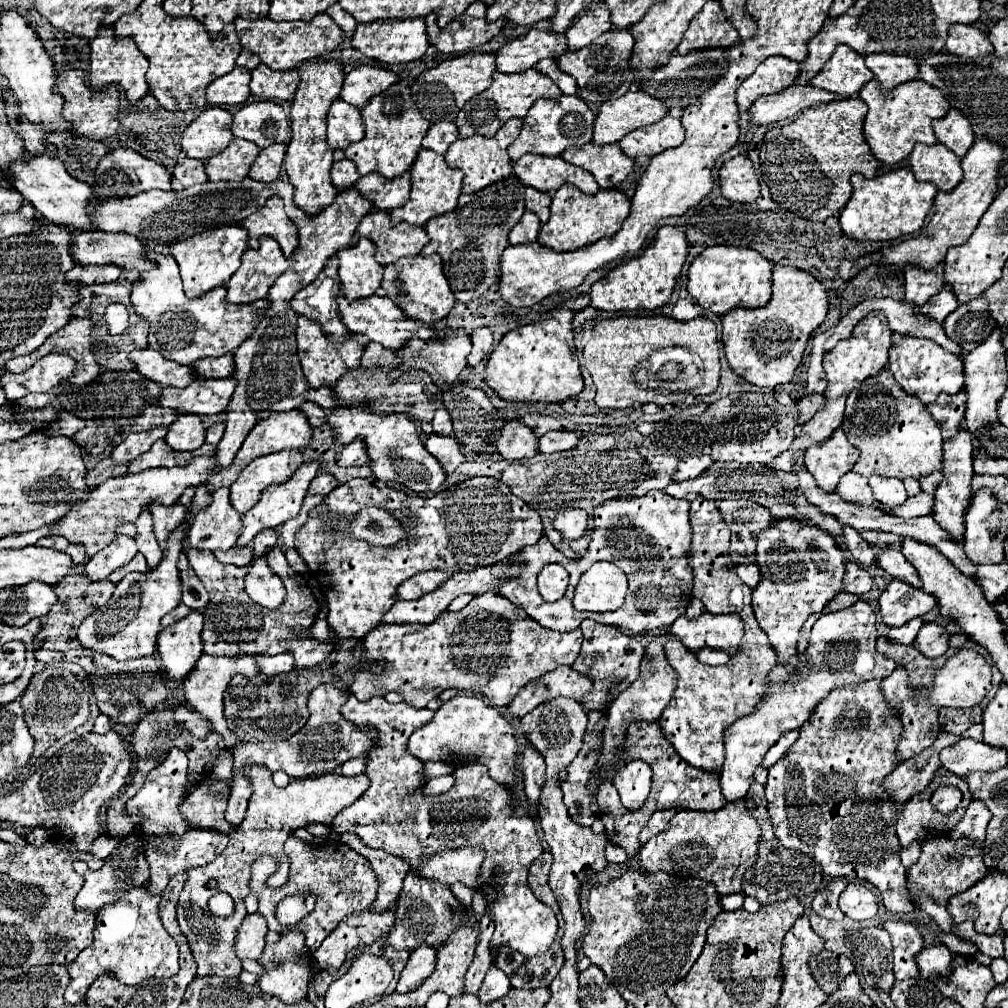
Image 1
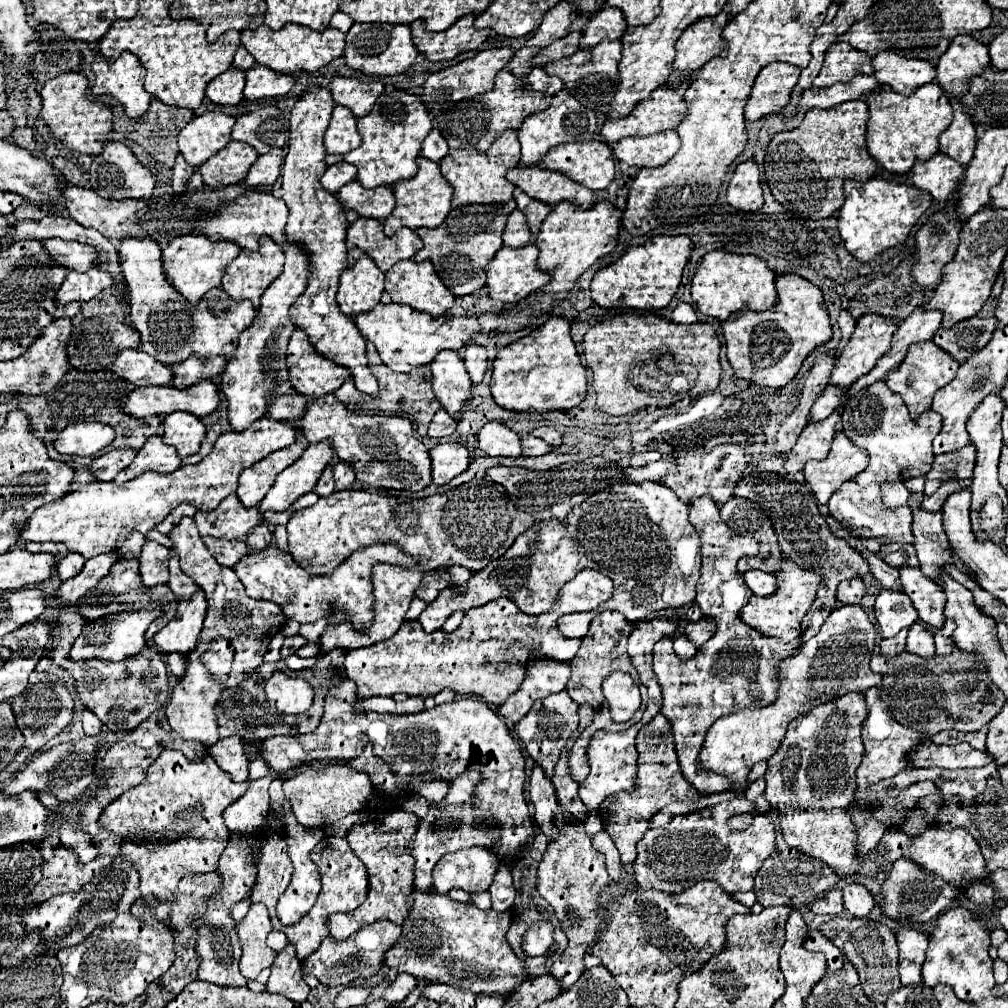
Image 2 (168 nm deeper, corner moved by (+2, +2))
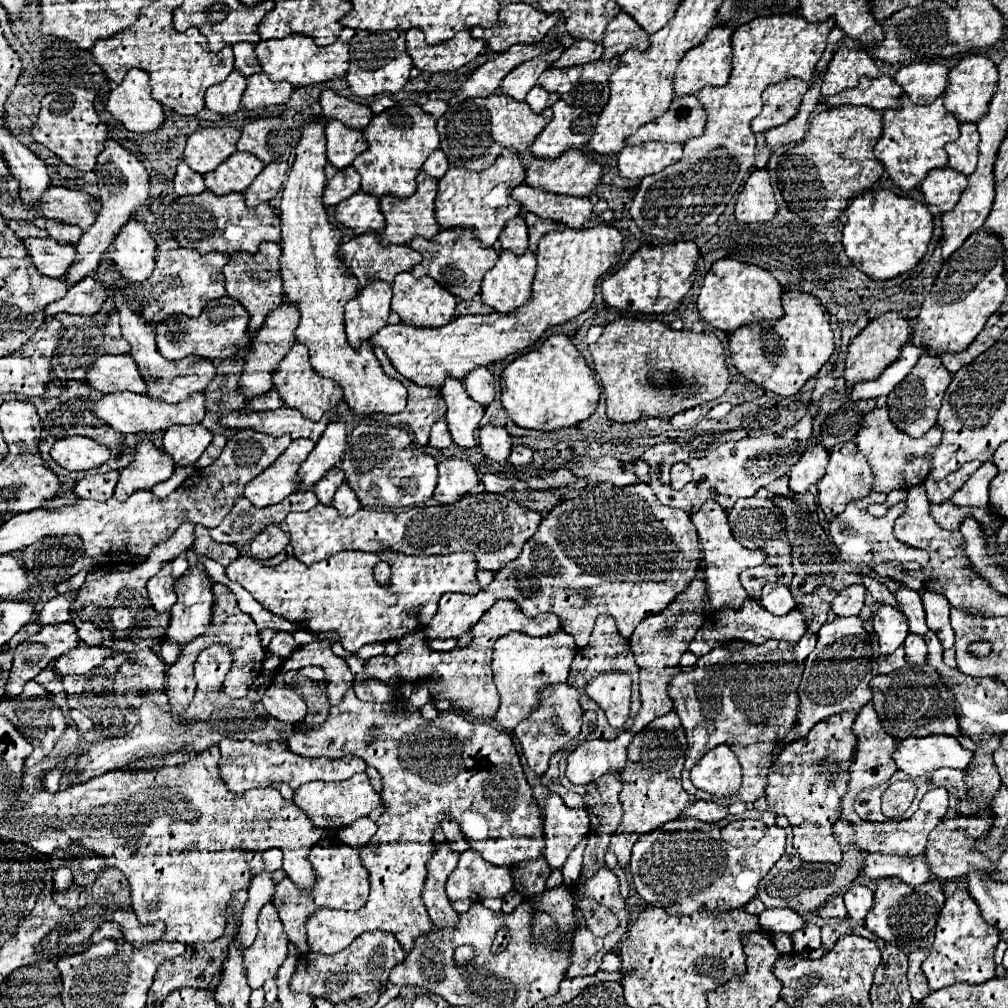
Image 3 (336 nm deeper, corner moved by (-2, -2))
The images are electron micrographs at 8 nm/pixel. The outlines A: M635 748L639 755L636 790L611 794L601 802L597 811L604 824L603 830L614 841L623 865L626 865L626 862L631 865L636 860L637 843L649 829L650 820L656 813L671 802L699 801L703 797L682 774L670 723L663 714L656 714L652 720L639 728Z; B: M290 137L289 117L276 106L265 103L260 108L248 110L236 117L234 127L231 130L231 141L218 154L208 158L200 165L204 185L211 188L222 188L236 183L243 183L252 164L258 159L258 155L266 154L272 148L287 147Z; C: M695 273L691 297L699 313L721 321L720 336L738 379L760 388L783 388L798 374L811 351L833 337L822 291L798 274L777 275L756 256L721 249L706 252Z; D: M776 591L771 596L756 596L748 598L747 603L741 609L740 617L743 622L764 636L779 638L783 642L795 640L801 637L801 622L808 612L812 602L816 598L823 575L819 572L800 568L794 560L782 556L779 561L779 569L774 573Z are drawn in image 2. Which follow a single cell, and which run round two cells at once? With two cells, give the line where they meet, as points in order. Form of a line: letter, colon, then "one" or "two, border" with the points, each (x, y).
A: one
B: two, border (231, 139), (248, 143), (258, 154)
C: two, border (777, 275), (774, 279), (777, 298), (773, 305), (762, 311), (740, 309), (721, 321)
D: one

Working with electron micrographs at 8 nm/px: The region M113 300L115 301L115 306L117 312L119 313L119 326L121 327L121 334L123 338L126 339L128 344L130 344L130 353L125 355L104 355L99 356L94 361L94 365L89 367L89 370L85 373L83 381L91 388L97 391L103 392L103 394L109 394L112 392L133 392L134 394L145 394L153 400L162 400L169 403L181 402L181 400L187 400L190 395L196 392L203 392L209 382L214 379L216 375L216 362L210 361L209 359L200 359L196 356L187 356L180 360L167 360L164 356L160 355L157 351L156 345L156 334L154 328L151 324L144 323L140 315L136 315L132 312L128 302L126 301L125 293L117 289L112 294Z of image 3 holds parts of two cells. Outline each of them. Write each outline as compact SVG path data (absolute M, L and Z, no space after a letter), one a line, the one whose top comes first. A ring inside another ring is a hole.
M117 289L113 292L112 297L119 313L121 334L131 346L129 356L132 356L132 359L136 362L137 368L146 382L146 396L153 400L176 403L181 402L181 400L187 400L190 395L196 392L203 392L209 386L209 382L216 375L216 362L209 359L200 359L196 356L187 356L180 360L167 360L157 351L154 328L151 324L144 323L140 315L132 312L126 301L125 293Z
M129 354L99 356L85 373L83 381L103 394L120 391L145 394L147 387Z

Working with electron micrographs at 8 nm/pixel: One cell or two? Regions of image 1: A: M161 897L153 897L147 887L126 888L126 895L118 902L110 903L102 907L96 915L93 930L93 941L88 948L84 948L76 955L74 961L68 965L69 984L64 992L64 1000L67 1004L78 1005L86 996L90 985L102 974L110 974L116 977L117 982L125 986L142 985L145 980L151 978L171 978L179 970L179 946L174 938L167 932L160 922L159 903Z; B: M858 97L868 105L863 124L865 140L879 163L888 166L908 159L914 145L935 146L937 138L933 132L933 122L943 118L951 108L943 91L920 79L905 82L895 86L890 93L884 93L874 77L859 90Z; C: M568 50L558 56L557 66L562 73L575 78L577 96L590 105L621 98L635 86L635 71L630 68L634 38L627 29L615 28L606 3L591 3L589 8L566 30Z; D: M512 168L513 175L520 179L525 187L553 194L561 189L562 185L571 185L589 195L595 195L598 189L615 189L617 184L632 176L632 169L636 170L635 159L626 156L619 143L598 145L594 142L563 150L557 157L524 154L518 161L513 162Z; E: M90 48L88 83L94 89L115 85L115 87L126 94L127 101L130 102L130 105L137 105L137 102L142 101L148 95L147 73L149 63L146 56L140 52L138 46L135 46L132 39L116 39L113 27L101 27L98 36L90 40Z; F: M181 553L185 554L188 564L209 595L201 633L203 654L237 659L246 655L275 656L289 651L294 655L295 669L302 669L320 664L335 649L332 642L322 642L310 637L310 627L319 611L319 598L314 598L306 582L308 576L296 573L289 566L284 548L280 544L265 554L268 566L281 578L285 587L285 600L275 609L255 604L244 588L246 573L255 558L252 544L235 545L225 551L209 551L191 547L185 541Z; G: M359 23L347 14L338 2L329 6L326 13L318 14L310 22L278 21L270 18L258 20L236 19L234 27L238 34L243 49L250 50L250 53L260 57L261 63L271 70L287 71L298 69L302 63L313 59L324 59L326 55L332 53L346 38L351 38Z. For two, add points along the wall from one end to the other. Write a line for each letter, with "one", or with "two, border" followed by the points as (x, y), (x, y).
A: one
B: one
C: two, border (615, 28), (601, 33), (579, 49), (568, 50)
D: two, border (559, 157), (570, 164), (578, 165), (585, 169), (593, 177), (599, 188)
E: one
F: two, border (213, 551), (213, 555), (222, 563), (239, 566), (249, 565)
G: two, border (324, 13), (344, 32), (346, 37)

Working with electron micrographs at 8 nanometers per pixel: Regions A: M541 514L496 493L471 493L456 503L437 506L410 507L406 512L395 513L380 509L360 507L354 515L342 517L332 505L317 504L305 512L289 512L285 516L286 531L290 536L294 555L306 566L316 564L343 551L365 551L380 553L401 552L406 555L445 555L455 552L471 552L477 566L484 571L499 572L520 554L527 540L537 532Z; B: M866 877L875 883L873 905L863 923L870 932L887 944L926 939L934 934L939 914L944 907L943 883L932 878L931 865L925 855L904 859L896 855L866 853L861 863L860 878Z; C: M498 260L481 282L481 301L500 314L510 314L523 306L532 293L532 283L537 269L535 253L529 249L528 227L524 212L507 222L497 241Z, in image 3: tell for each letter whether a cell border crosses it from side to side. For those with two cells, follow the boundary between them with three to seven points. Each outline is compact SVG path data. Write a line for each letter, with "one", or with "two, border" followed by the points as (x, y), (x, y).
A: one
B: two, border (931, 878), (916, 885), (908, 884), (894, 876), (884, 877), (874, 882)
C: two, border (529, 249), (518, 255), (511, 250), (498, 250)

